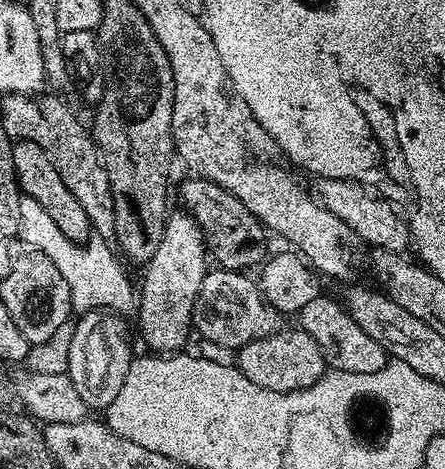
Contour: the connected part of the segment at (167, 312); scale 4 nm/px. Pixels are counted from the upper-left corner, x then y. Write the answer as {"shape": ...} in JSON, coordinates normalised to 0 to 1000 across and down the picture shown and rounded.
{"shape":[[[413,450],[384,456],[371,469],[355,535],[321,567],[324,610],[310,616],[315,710],[344,755],[387,757],[416,742],[431,701],[431,657],[463,580],[458,539],[463,548],[463,516],[436,465]]]}

